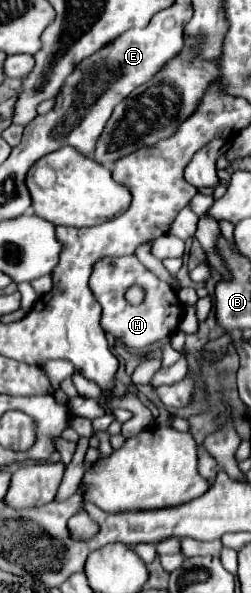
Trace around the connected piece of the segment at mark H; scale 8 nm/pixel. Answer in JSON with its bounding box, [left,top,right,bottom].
[89,257,185,349]

